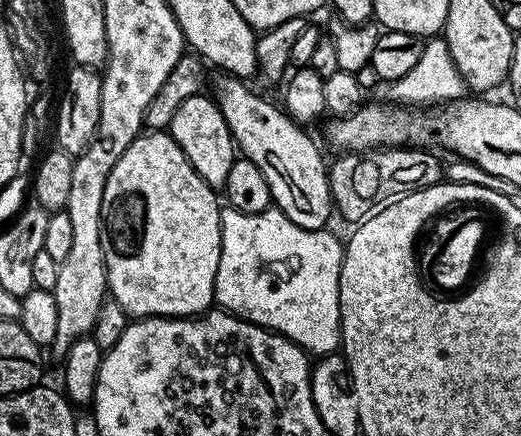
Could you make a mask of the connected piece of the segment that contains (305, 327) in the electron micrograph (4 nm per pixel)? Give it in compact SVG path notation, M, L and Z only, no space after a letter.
M270 205L263 213L222 210L221 252L213 290L216 306L248 323L284 335L310 356L332 355L341 342L339 277L344 256L342 240L335 238L328 229L303 229L276 206Z

